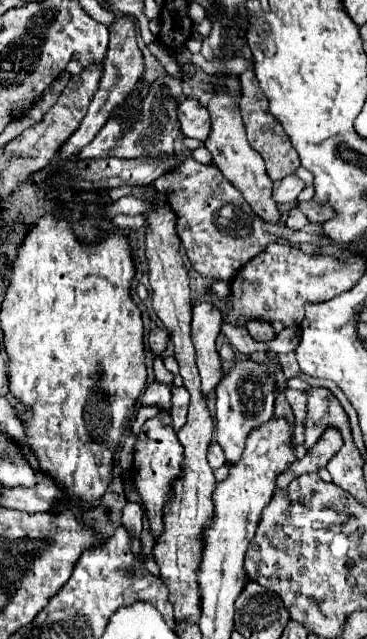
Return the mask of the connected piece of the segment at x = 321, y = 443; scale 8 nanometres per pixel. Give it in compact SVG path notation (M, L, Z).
M334 426L328 428L302 460L296 460L294 464L288 466L286 472L292 476L284 476L284 472L278 476L278 488L286 488L294 478L298 478L298 474L318 472L320 468L324 468L330 462L330 458L340 450L340 446L342 446L340 432Z

